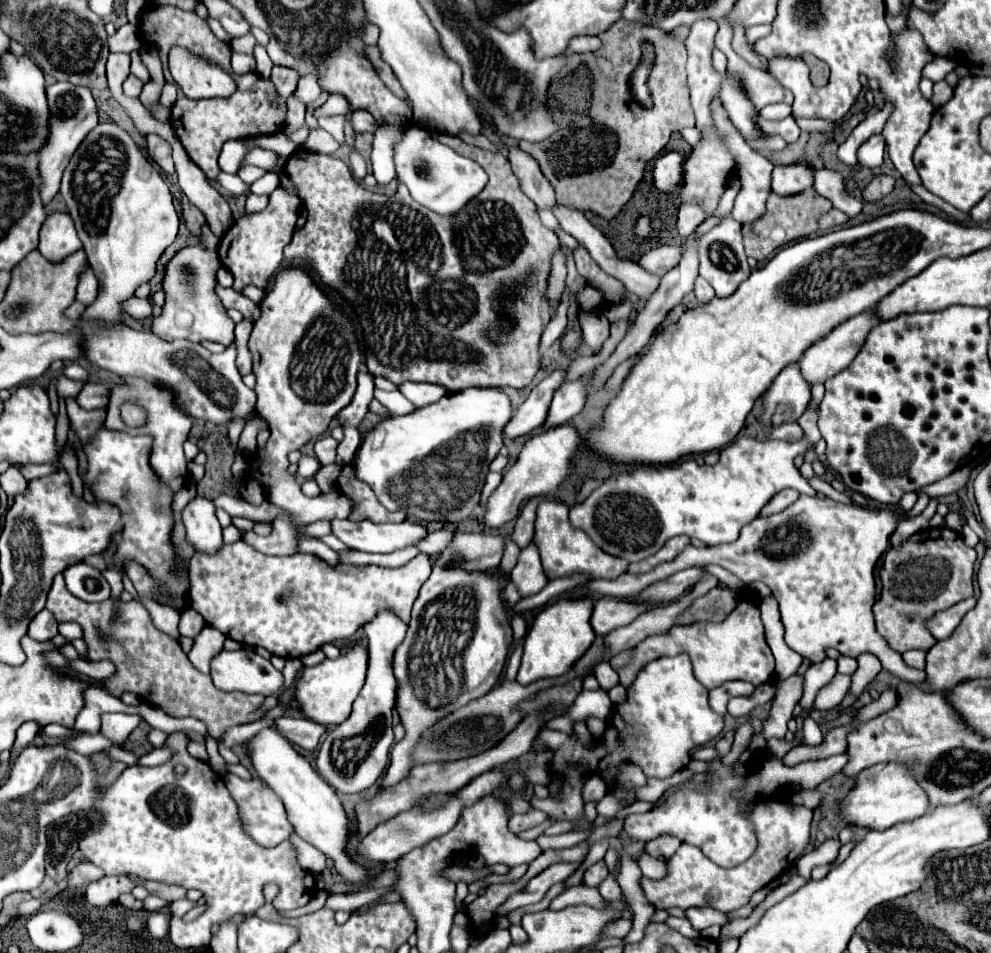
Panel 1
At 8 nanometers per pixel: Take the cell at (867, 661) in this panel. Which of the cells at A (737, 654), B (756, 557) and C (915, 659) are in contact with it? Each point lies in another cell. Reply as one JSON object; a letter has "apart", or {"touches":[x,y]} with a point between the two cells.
{"A":"apart","B":{"touches":[874,655]},"C":"apart"}

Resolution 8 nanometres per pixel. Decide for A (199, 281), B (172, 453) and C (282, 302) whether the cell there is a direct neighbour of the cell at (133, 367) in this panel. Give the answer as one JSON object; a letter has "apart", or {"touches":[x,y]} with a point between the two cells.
{"A":{"touches":[173,339]},"B":{"touches":[163,388]},"C":{"touches":[256,399]}}

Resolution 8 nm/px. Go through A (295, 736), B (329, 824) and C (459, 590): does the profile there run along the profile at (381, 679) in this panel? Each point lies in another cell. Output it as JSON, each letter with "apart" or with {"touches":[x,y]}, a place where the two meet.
{"A":{"touches":[321,741]},"B":{"touches":[324,779]},"C":{"touches":[393,671]}}

